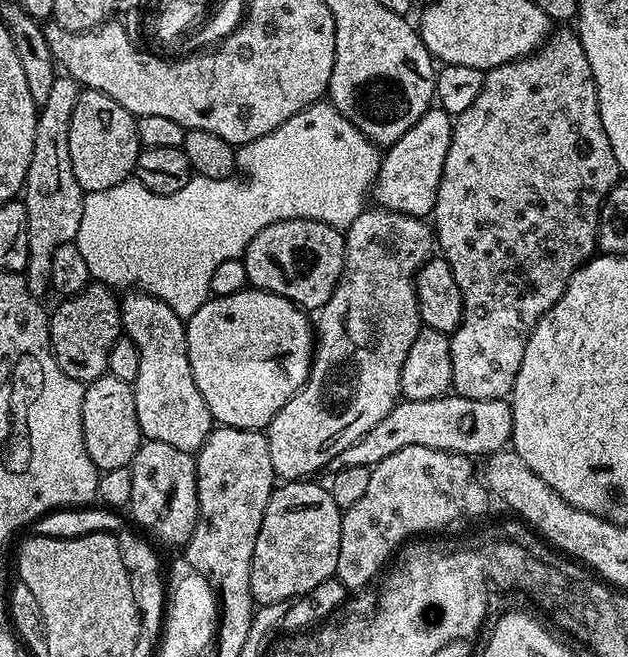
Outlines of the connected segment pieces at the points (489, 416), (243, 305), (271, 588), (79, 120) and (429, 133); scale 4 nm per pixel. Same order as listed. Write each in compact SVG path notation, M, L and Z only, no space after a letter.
M445 394L429 400L401 399L354 446L346 446L338 458L329 462L329 473L342 470L346 466L374 467L382 458L406 450L406 446L430 446L443 452L459 452L469 458L487 458L494 452L503 452L509 447L512 438L512 405L507 399L475 400L455 394Z
M249 286L238 294L212 296L193 316L187 317L190 370L217 425L225 428L267 429L278 410L282 410L282 406L294 398L312 368L314 324L310 316L308 320L308 316L309 313L294 302L273 292Z
M307 479L293 480L281 483L272 489L272 497L266 506L266 514L262 514L262 526L254 542L254 554L250 566L250 590L252 599L257 605L273 604L283 600L291 602L297 596L306 594L306 590L314 590L318 582L326 582L336 575L342 534L340 525L342 509L336 505L334 498L330 498L328 489L323 483L312 483L316 482L309 482Z
M81 91L74 118L70 118L70 166L74 166L74 178L85 193L110 190L110 186L118 186L118 182L135 173L141 149L136 122L137 117L118 106L114 98L101 92Z
M433 106L398 142L387 145L374 185L374 200L379 207L407 216L431 217L446 166L446 150L450 150L453 123L453 117Z

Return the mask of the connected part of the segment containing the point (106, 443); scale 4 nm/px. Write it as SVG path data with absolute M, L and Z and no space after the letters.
M105 374L85 387L82 398L82 438L86 442L86 454L90 454L90 462L94 462L94 466L101 472L127 468L131 465L134 454L138 454L142 443L138 426L138 406L134 406L133 385L122 382L122 378Z

